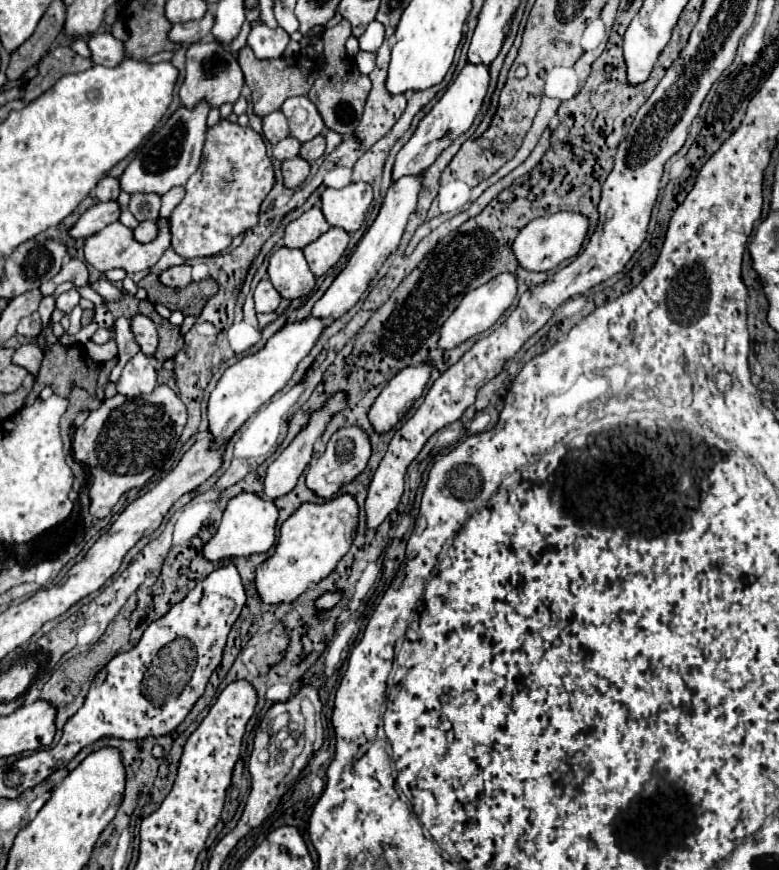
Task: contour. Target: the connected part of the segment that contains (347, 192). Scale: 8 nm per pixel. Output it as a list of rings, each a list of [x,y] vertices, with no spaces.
[[[351,183],[341,189],[325,189],[321,201],[323,215],[331,227],[355,233],[373,201],[373,189],[367,183]]]

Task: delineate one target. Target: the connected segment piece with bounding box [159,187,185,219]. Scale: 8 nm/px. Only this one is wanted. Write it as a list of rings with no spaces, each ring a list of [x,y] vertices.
[[[173,187],[169,193],[165,193],[161,199],[163,199],[163,205],[159,209],[159,219],[169,219],[171,211],[181,203],[181,199],[185,197],[185,189],[183,187]]]

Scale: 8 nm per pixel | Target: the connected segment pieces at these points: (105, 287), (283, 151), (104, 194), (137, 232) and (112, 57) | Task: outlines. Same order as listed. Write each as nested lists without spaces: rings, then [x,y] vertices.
[[[97,279],[95,283],[89,283],[89,287],[91,287],[93,291],[97,291],[97,293],[103,297],[103,303],[105,303],[105,305],[111,303],[111,301],[123,299],[123,295],[125,295],[117,285],[109,283],[107,279]]]
[[[287,137],[287,139],[283,139],[281,143],[277,143],[277,145],[273,147],[273,157],[279,159],[279,161],[293,159],[293,157],[299,155],[299,147],[301,147],[301,143],[299,143],[297,139]]]
[[[103,177],[95,187],[95,199],[97,201],[115,201],[119,197],[119,181],[113,177]]]
[[[153,219],[153,221],[141,221],[139,227],[133,229],[133,237],[139,243],[149,243],[149,241],[153,241],[157,237],[157,231],[159,231],[157,219]]]
[[[111,33],[91,35],[87,45],[89,45],[89,51],[91,51],[91,63],[93,65],[115,67],[115,65],[119,65],[125,59],[123,43],[117,41]]]

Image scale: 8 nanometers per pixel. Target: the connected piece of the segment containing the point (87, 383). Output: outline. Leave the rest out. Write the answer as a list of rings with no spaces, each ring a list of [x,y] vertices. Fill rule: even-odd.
[[[55,343],[45,351],[41,369],[37,373],[31,393],[25,399],[25,405],[33,403],[35,397],[39,395],[39,389],[43,387],[51,387],[53,393],[61,397],[69,397],[73,387],[83,387],[93,395],[97,373],[99,373],[99,365],[87,357],[81,345],[63,347]],[[53,361],[55,361],[55,367],[53,367]]]

